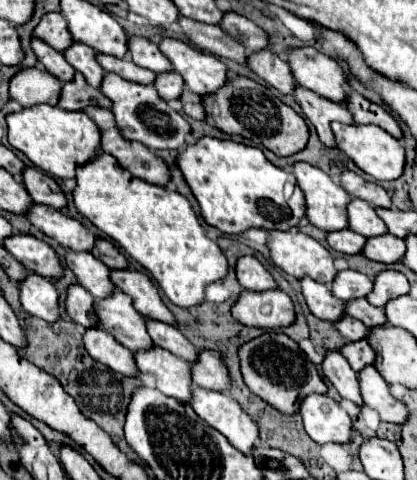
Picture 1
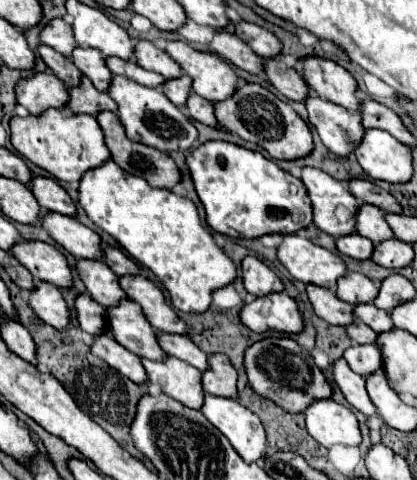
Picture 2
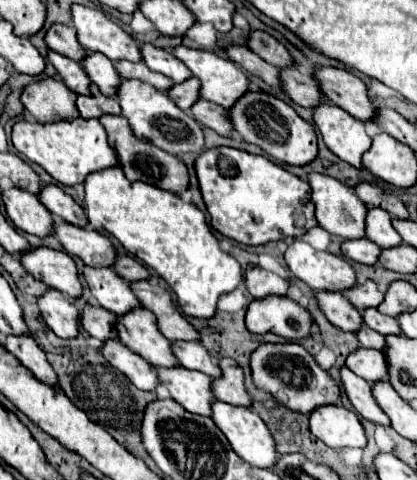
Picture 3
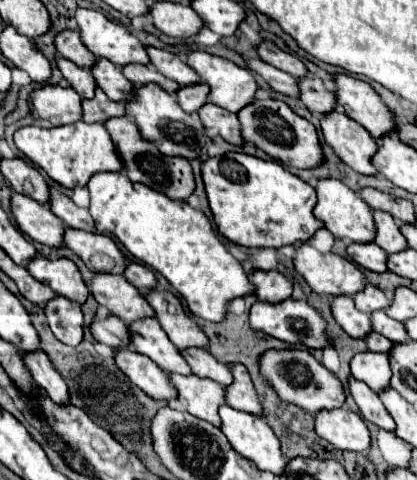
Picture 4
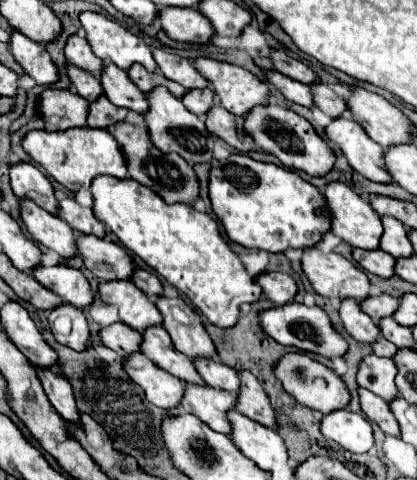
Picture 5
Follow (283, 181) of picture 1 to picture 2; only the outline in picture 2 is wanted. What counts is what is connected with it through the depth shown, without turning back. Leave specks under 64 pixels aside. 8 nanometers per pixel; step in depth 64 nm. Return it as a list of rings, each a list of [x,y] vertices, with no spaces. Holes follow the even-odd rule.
[[[206,142],[186,158],[194,188],[204,204],[208,224],[230,238],[260,238],[266,234],[296,234],[312,224],[308,192],[296,176],[284,172],[260,152],[230,142]]]

